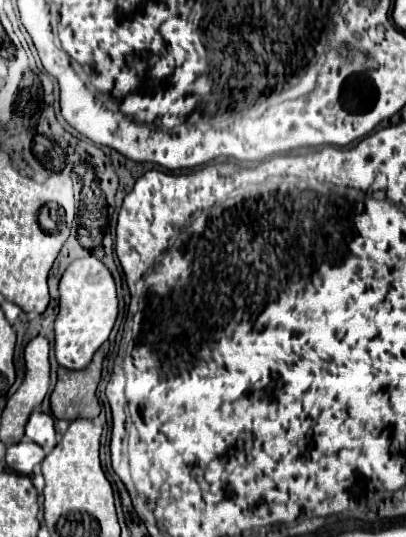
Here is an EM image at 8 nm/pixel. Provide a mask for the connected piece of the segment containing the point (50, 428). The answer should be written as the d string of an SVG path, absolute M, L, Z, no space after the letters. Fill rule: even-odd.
M34 411L26 423L26 437L38 443L46 453L50 453L56 445L54 419L42 411Z

